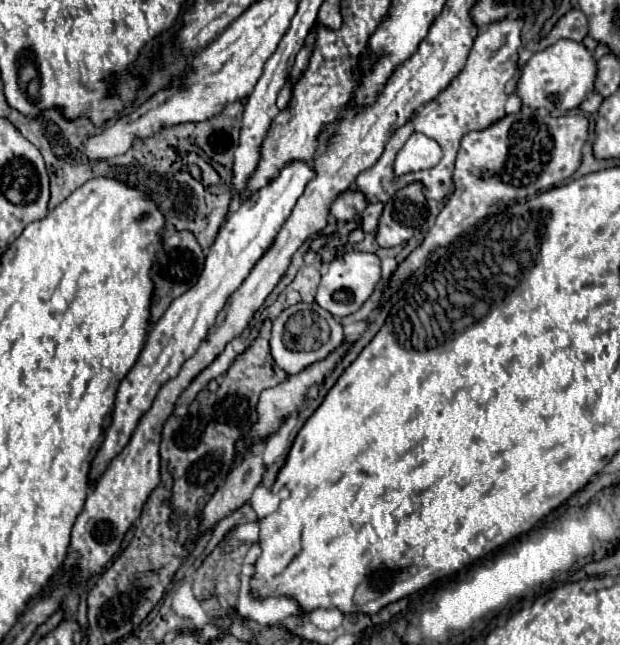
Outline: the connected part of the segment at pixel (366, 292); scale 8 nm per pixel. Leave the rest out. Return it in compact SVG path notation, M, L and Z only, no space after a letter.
M350 251L340 259L334 259L322 273L322 281L318 285L316 303L330 311L334 317L342 319L346 315L356 313L364 301L374 293L376 285L380 281L380 259L374 253L362 253L362 251Z

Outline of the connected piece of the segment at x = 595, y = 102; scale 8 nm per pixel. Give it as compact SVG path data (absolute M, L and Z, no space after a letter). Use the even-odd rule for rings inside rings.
M590 93L590 95L588 95L588 99L580 105L580 109L582 109L582 111L586 111L586 113L594 113L594 111L598 111L598 109L600 109L602 101L604 101L604 97L602 97L600 93Z

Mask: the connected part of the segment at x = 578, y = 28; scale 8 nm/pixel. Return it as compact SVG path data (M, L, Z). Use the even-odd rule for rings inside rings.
M572 9L570 13L566 13L558 25L552 29L547 37L545 37L537 51L542 51L549 45L558 41L558 39L572 39L572 41L582 41L588 35L588 19L582 11Z

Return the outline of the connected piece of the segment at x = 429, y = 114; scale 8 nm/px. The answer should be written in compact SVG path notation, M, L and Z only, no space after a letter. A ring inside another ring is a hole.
M516 17L516 19L494 21L484 31L478 33L464 69L452 79L452 83L436 99L432 99L420 111L416 111L416 115L392 135L392 139L386 143L386 149L384 149L382 157L378 159L378 163L358 175L354 187L360 189L362 193L366 193L370 203L388 201L390 197L396 195L396 191L408 187L410 183L422 183L426 199L434 199L434 201L442 201L454 191L454 161L460 151L462 137L472 131L482 131L506 115L504 105L510 97L506 87L512 79L516 79L518 49L522 47L522 29L524 29L524 17ZM414 131L420 131L420 133L432 137L442 147L444 155L436 167L432 167L428 171L408 173L402 179L394 181L392 179L394 177L392 175L394 159Z

